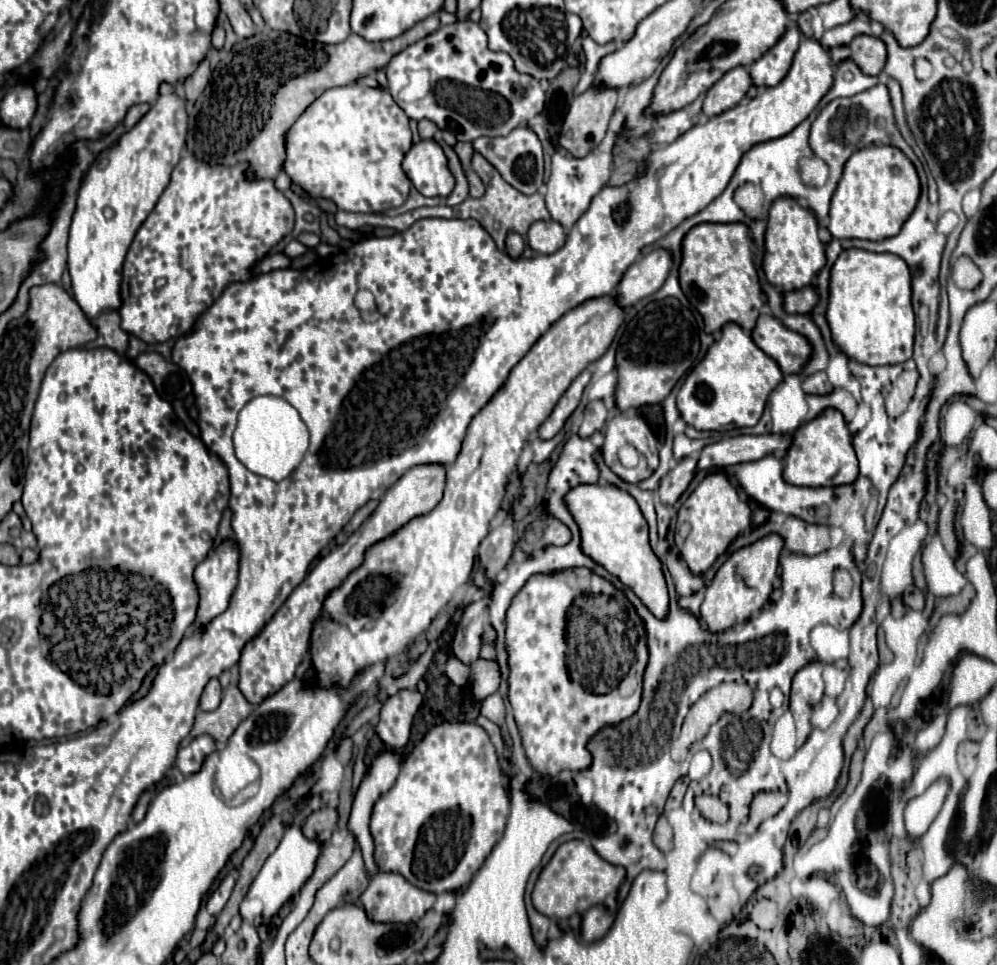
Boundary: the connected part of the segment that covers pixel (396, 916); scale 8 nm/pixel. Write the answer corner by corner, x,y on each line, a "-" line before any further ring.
378,872
370,876
368,888
360,896
362,906
366,908
366,914
374,922
414,922
420,920
436,902
436,894
424,892
416,886
412,886
404,876
394,872

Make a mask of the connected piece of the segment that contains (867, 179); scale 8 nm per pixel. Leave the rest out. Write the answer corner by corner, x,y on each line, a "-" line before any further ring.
888,144
866,146
846,162
842,180
832,196
830,226
834,238
884,240
896,236
920,196
920,178
906,154

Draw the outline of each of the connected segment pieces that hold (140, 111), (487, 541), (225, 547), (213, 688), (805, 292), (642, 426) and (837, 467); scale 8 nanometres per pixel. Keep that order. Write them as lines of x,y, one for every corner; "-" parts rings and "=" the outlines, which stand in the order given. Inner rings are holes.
136,104
136,106
132,106
132,108
128,110
126,118
124,118
124,128
130,130
148,110
150,110
150,104
=
508,512
504,522
494,526
480,544
480,562
488,570
492,582
496,574
508,564
512,552
514,552
514,526
512,526
512,514
=
220,544
210,558
198,564
194,582
198,588
196,624
206,626
230,604
238,584
238,548
234,544
=
212,678
212,680
206,684
204,692
202,692
202,698
200,698
200,710
214,710
214,708
218,708
220,696
222,696
220,682
218,682
218,678
=
806,286
794,292
786,292
784,294
784,308
786,312
794,312
794,314
810,314
812,308
818,302
818,292
814,286
=
618,414
606,426
606,442
602,448
606,466
628,484
638,484
658,468
658,440
648,422
638,414
-
632,444
640,454
636,468
624,468
618,462
618,448
=
828,408
818,420
800,426
784,460
784,478
794,486
840,486
858,478
858,460
852,448
852,434
844,416

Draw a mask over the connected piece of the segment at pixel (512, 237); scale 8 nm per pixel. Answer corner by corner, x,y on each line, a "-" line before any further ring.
510,232
508,238
506,238
506,252
508,252
514,260
518,260
518,258
522,256
522,252
524,252
524,240
522,240
522,236

